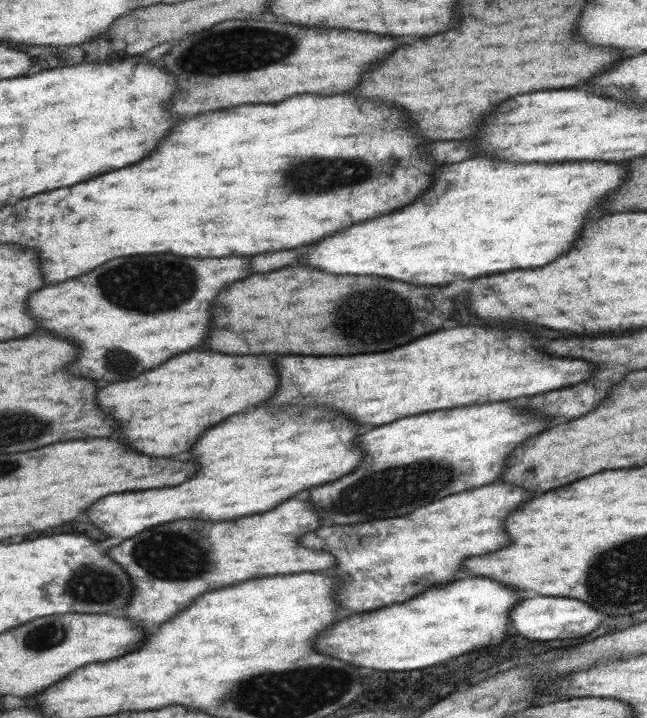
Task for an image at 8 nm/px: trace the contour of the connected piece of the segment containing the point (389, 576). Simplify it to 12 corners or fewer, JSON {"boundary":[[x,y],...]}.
{"boundary":[[489,484],[393,520],[321,526],[337,602],[369,612],[507,546],[531,494]]}

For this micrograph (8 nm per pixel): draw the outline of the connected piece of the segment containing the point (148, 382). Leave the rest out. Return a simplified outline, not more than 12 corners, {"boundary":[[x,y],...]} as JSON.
{"boundary":[[185,352],[101,388],[121,442],[189,450],[271,398],[265,356]]}

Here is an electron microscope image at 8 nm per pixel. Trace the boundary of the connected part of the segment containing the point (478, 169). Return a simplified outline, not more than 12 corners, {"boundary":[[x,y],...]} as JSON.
{"boundary":[[469,158],[303,264],[421,286],[565,254],[623,164]]}

